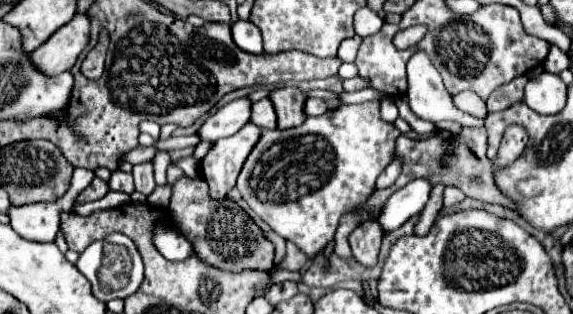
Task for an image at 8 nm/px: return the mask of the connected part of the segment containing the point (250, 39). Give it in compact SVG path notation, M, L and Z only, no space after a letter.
M249 20L235 22L231 26L231 36L239 50L243 50L247 54L263 54L261 32L257 32L257 28L253 28L253 24Z

